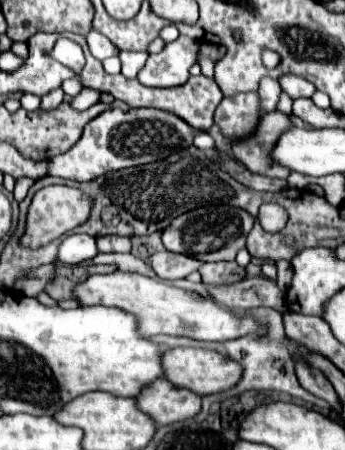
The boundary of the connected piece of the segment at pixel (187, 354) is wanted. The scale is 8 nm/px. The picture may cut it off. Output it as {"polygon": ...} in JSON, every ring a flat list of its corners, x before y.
{"polygon":[[172,348,162,354,162,364,164,364,164,378,180,388,188,388,194,394,214,394,228,390,236,386,240,380,242,368,238,362,232,362,230,358,224,358,224,354,218,354,214,350,204,350,204,348]]}

